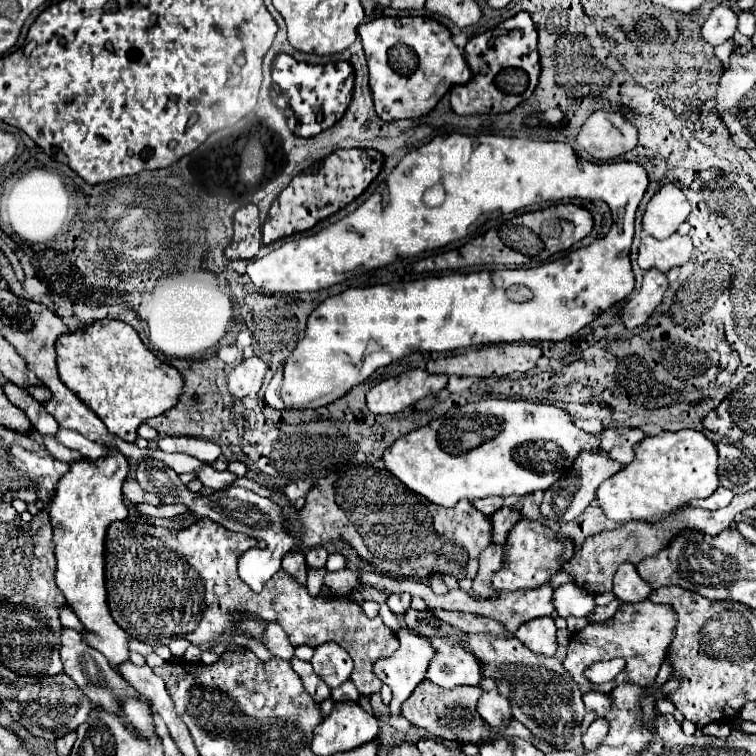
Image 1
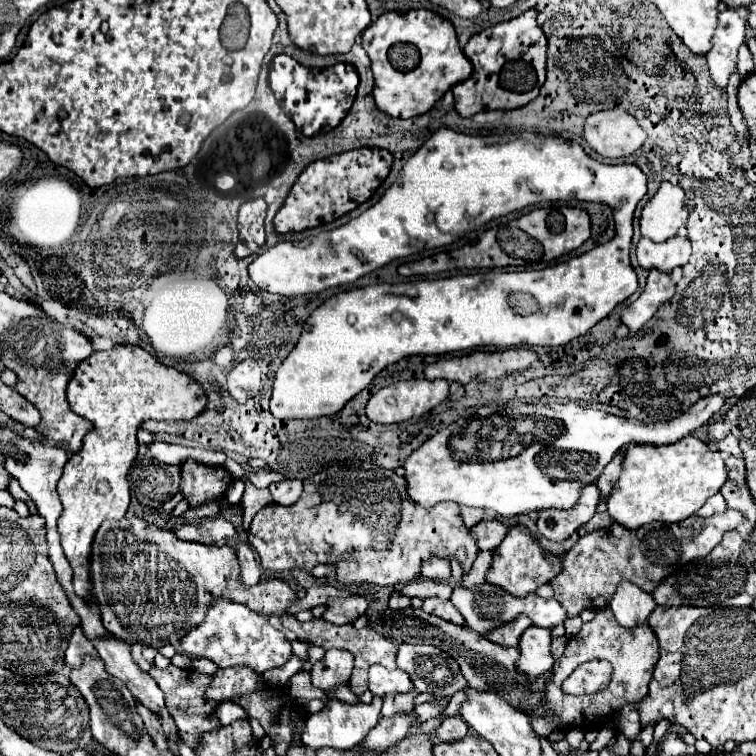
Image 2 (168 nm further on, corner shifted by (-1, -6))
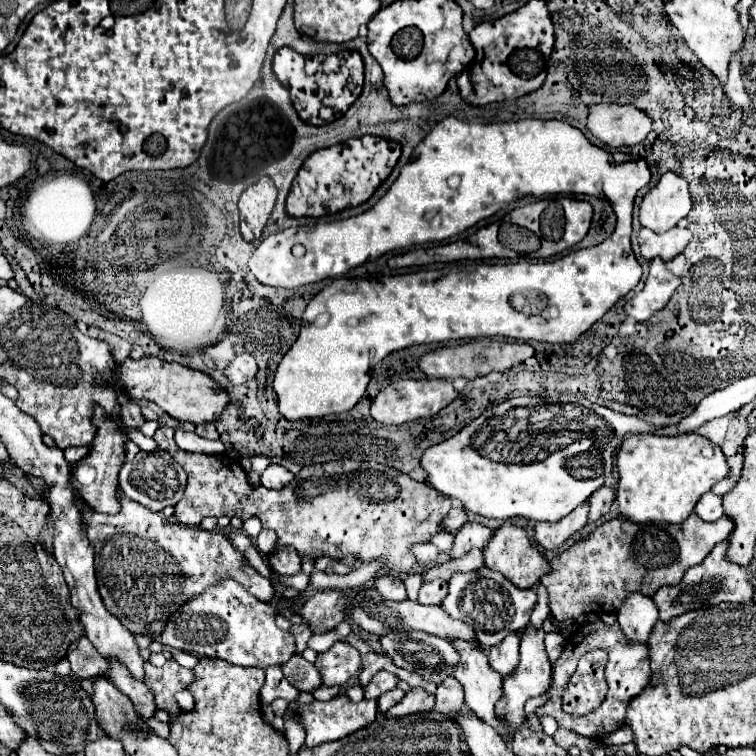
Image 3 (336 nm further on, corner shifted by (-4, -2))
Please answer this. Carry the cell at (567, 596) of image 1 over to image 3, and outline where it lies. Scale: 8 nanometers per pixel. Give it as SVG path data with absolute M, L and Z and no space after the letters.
M478 569L476 573L458 573L448 581L448 595L442 601L442 609L450 617L456 617L476 629L478 641L488 649L500 643L508 633L524 629L530 623L530 613L536 607L534 589L518 589L502 573L492 569Z

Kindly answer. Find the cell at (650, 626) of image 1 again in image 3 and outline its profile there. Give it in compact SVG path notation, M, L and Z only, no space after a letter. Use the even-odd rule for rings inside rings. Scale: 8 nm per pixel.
M594 619L594 621L586 621L582 623L576 631L570 633L570 637L566 639L564 651L562 655L556 659L556 663L552 665L552 683L550 689L546 693L550 693L550 699L536 707L536 715L550 715L558 721L560 727L566 727L570 731L576 731L584 737L592 737L592 739L602 739L604 735L616 731L626 717L626 707L628 701L632 697L636 697L652 679L652 669L650 669L650 651L646 643L638 643L638 641L628 641L628 637L624 637L624 633L620 631L620 625L606 625L602 619ZM594 649L604 649L608 653L608 695L602 701L602 705L598 709L594 709L592 713L584 715L584 717L566 717L566 713L562 711L562 689L568 683L568 679L572 677L572 673L576 671L578 661L582 655L586 655L588 651Z

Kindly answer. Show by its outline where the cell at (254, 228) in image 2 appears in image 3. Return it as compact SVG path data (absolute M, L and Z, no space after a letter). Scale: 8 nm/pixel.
M262 177L256 185L248 187L240 195L240 231L246 241L256 241L262 235L262 229L272 213L276 203L276 187L272 179Z

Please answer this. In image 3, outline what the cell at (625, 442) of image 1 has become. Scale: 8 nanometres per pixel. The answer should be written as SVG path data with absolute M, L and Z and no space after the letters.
M604 485L602 489L598 489L596 493L592 493L590 497L590 515L588 515L588 523L598 521L602 515L606 515L610 511L610 505L614 501L616 489Z

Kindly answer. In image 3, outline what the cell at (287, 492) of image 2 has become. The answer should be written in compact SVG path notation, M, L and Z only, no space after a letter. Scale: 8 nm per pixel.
M270 465L264 473L262 473L262 477L260 477L260 481L262 481L262 485L266 487L266 489L282 489L282 487L286 487L288 483L292 483L292 479L294 479L294 473L290 473L286 467L282 467L282 465Z

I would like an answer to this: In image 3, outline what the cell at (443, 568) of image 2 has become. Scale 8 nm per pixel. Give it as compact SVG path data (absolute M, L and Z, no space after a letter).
M428 543L428 545L418 545L412 553L416 553L416 561L420 563L420 565L428 565L428 563L432 563L432 561L436 561L438 559L438 555L440 555L440 551L432 545L432 543Z

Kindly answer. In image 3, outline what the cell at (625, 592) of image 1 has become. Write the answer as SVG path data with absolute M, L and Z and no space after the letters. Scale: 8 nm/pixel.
M628 593L616 617L628 639L644 643L648 641L652 625L658 621L658 609L650 597L642 593Z

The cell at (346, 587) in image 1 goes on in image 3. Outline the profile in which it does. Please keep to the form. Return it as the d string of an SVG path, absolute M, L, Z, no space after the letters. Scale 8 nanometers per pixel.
M280 549L280 553L274 553L268 557L272 569L280 575L294 575L302 569L302 561L294 549Z

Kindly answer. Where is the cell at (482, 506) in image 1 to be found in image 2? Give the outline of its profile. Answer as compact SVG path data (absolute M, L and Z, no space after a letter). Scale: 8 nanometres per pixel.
M461 507L459 513L461 513L461 519L463 519L465 527L469 527L469 529L475 527L485 517L483 509L471 509L471 507Z

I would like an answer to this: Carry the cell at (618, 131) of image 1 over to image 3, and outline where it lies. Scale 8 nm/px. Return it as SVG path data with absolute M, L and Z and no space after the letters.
M594 105L588 115L588 129L612 149L634 147L650 133L652 119L634 105Z

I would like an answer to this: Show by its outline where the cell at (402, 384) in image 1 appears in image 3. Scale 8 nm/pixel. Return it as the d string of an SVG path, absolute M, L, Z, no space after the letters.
M402 379L396 383L390 383L386 389L382 389L376 399L372 401L370 413L374 421L382 425L402 425L408 421L424 419L430 415L436 415L440 409L450 405L456 399L456 391L448 379Z

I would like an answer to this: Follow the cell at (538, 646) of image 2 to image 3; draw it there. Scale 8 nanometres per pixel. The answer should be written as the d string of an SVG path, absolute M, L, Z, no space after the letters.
M526 627L522 643L520 643L520 663L514 669L514 673L506 675L504 679L504 697L500 699L500 705L496 705L496 713L500 713L500 717L508 717L508 725L512 725L512 731L516 733L522 723L526 721L526 713L524 713L524 705L530 697L542 695L552 679L552 665L550 659L546 655L546 647L544 647L544 631L542 629L534 629L534 627Z

